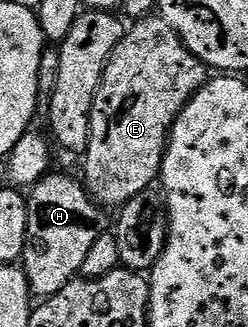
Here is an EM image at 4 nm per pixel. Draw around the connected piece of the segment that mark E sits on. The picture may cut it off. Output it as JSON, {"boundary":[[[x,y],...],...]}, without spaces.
{"boundary":[[[161,16],[140,18],[132,26],[135,27],[132,30],[130,27],[117,44],[97,88],[97,96],[91,109],[91,135],[86,155],[82,159],[82,181],[88,194],[103,208],[121,208],[126,202],[133,200],[133,196],[156,185],[163,169],[171,125],[209,77],[208,67],[203,65],[196,54],[189,52],[176,30]]]}

